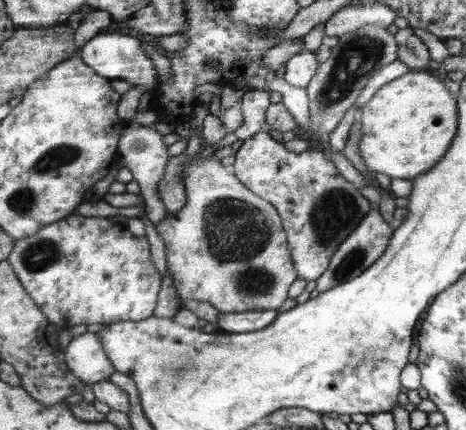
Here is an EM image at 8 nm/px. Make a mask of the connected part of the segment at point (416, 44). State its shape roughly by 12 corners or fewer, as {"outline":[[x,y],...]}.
{"outline":[[411,27],[393,35],[397,60],[415,70],[427,67],[427,47]]}

